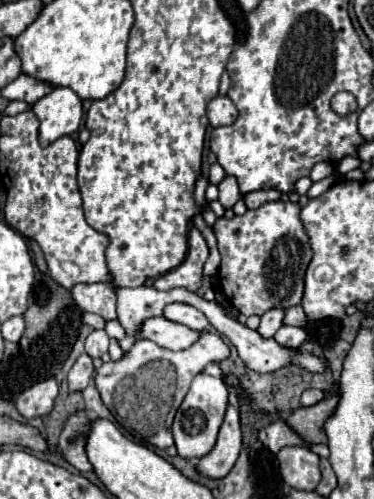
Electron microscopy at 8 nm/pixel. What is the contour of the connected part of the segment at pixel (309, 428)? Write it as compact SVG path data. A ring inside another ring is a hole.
M330 395L324 397L320 403L312 405L312 407L302 407L298 409L294 415L290 415L286 419L286 423L304 437L304 441L312 443L326 443L326 433L324 433L324 423L326 419L334 413L336 405L340 401L340 395ZM304 423L304 425L302 425Z

